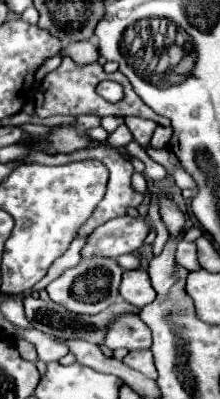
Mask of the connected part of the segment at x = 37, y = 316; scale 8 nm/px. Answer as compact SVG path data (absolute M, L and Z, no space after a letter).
M34 297L24 299L24 307L28 321L32 323L34 329L58 335L62 339L86 339L96 345L102 345L102 337L106 333L106 321L110 321L114 313L128 313L128 311L138 313L138 309L128 305L126 301L116 303L98 315L74 315L62 309L58 303Z

